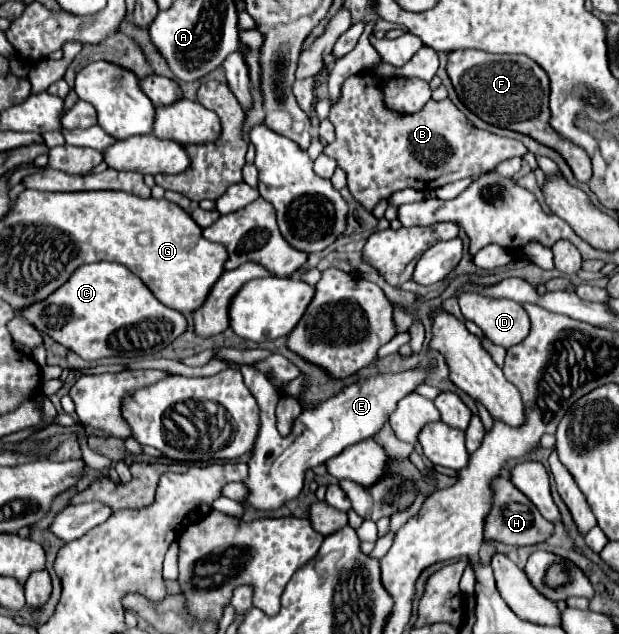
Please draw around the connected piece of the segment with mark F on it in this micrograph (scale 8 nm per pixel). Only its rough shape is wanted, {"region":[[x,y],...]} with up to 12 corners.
{"region":[[454,50],[446,72],[484,122],[556,150],[584,150],[548,126],[548,76],[528,56]]}

